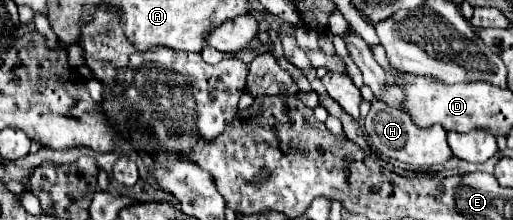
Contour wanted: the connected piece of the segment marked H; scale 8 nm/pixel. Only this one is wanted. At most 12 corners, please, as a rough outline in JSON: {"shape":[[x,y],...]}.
{"shape":[[377,100],[365,118],[375,150],[409,166],[453,156],[443,126],[419,128]]}

